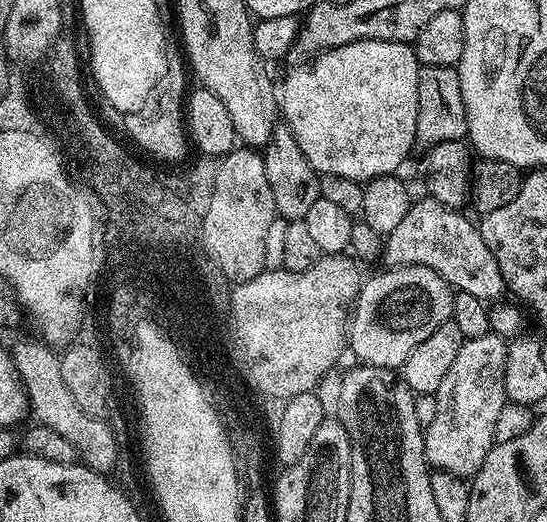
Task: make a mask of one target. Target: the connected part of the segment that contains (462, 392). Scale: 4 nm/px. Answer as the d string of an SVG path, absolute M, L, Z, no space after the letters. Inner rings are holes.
M491 332L463 340L456 363L452 363L448 375L444 375L444 383L440 383L442 405L482 405L482 409L442 409L438 421L466 421L466 433L462 433L462 441L442 441L442 445L438 445L438 453L442 453L439 470L451 473L454 469L462 469L458 476L469 478L466 469L470 469L474 461L484 463L488 451L495 445L496 415L500 407L508 404L504 383L507 348L507 342ZM486 405L494 405L494 409L486 413ZM450 413L458 413L458 417L450 417Z

